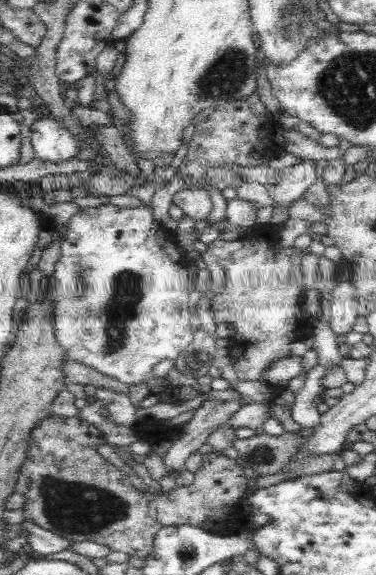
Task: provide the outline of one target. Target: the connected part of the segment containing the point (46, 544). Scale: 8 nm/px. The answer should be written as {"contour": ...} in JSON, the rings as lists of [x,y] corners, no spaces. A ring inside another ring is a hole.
{"contour":[[[23,520],[20,523],[23,534],[27,538],[27,543],[32,548],[32,555],[46,556],[64,551],[71,545],[69,540],[65,540],[60,534],[53,533],[48,529],[43,529],[33,522]]]}

